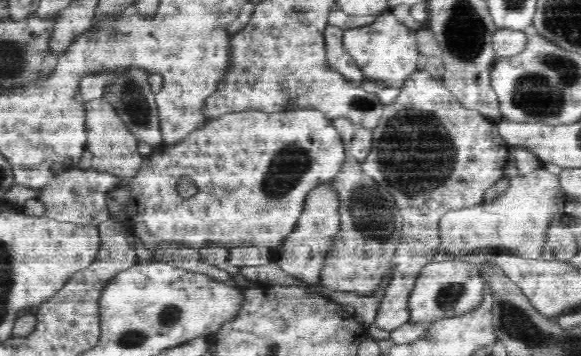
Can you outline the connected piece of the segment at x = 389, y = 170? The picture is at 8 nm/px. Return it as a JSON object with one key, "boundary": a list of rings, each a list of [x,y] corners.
{"boundary":[[[428,72],[415,74],[404,87],[398,99],[385,105],[384,115],[373,129],[372,147],[361,161],[361,168],[380,186],[386,188],[394,197],[402,216],[398,247],[391,263],[392,269],[386,285],[382,288],[375,322],[378,328],[390,332],[412,319],[410,294],[417,286],[417,279],[429,263],[445,256],[441,240],[441,217],[453,209],[472,207],[484,202],[486,189],[496,184],[503,176],[508,159],[508,151],[496,151],[504,145],[496,125],[458,103],[458,99],[446,89],[442,80],[435,80]]]}

